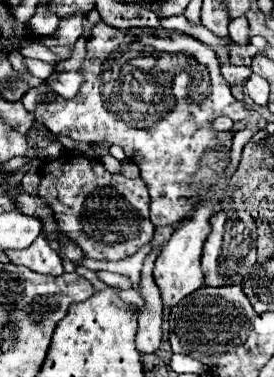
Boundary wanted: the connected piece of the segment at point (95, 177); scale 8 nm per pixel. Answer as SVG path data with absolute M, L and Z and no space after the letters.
M68 153L44 163L42 173L50 177L42 177L38 195L50 205L58 229L66 233L86 257L96 261L120 261L152 241L154 225L148 215L150 197L140 177L126 179L108 173L100 161L78 153Z

